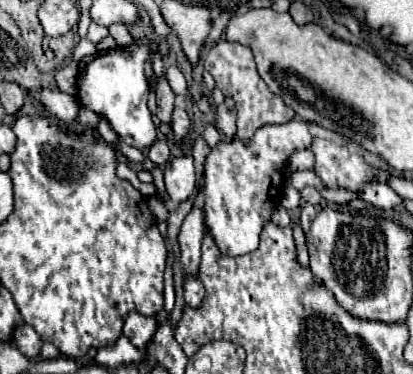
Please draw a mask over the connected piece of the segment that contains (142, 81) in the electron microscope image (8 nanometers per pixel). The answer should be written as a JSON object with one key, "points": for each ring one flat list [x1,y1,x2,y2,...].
{"points":[[141,45,133,57,125,57,121,49,113,49,107,53,97,55,85,69,79,73,79,95,81,103,105,117,111,127,117,131,119,141,133,145,137,149,147,149,157,139,157,127,151,121,151,111,147,107,149,97,149,85,145,77,145,59,149,57,149,51,145,45]]}

